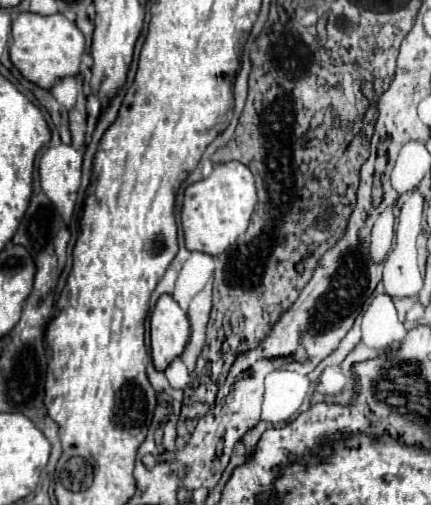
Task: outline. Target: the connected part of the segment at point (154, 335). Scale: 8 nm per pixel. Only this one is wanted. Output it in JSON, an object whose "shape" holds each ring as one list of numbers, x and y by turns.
{"shape":[[161,296,151,312,151,356,159,372,181,356,187,338,189,318,185,310,179,308,173,296]]}

